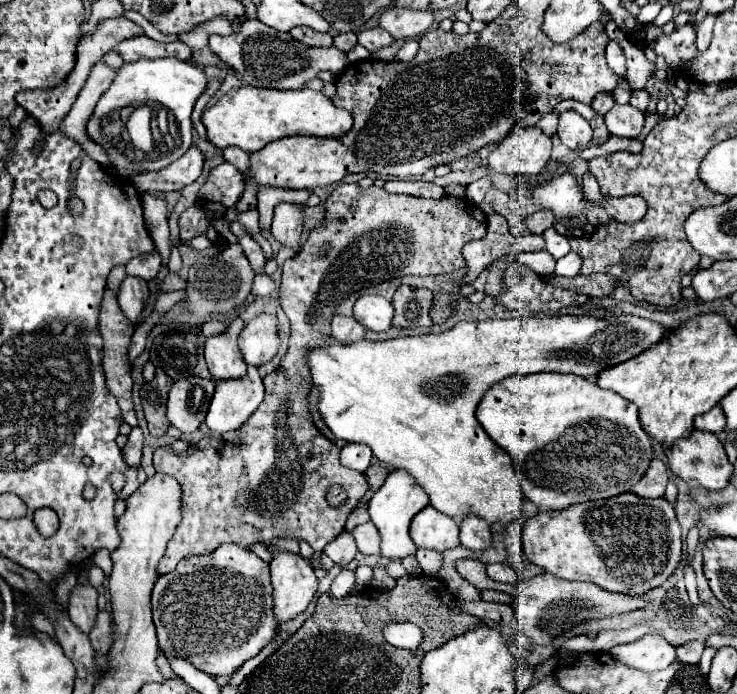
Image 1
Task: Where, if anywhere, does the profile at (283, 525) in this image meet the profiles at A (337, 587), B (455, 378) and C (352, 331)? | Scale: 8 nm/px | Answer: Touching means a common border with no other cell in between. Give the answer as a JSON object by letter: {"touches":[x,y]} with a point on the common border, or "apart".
{"A":"apart","B":{"touches":[308,361]},"C":{"touches":[330,324]}}

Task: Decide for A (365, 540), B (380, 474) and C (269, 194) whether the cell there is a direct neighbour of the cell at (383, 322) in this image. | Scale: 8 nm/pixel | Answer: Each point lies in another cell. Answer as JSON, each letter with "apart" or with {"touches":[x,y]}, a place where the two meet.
{"A":"apart","B":"apart","C":"apart"}

